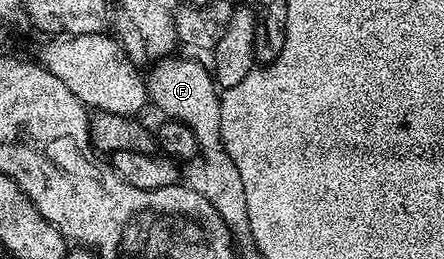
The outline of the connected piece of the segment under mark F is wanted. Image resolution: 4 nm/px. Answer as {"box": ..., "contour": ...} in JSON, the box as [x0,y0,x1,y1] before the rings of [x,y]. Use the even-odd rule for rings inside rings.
{"box":[146,59,251,243],"contour":[[[163,59],[146,76],[148,98],[154,105],[170,120],[183,122],[193,130],[197,137],[198,147],[200,149],[199,161],[202,164],[199,167],[199,177],[190,179],[189,185],[195,192],[201,193],[203,197],[217,210],[219,216],[225,221],[227,227],[232,233],[232,238],[238,243],[251,243],[251,226],[248,219],[248,206],[246,204],[245,185],[242,184],[241,173],[234,165],[232,158],[220,137],[220,92],[214,80],[214,76],[199,63],[191,59]]]}

